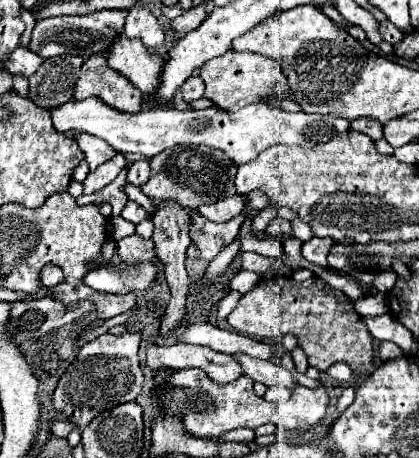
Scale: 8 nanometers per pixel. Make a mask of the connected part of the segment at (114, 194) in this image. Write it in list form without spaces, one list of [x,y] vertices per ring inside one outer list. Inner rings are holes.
[[[127,169],[121,170],[120,174],[117,176],[116,180],[100,189],[93,194],[82,194],[76,198],[78,205],[83,206],[87,204],[101,204],[104,201],[108,202],[112,206],[112,213],[114,216],[121,214],[123,208],[125,207],[128,198],[122,190],[122,186],[126,183]]]

